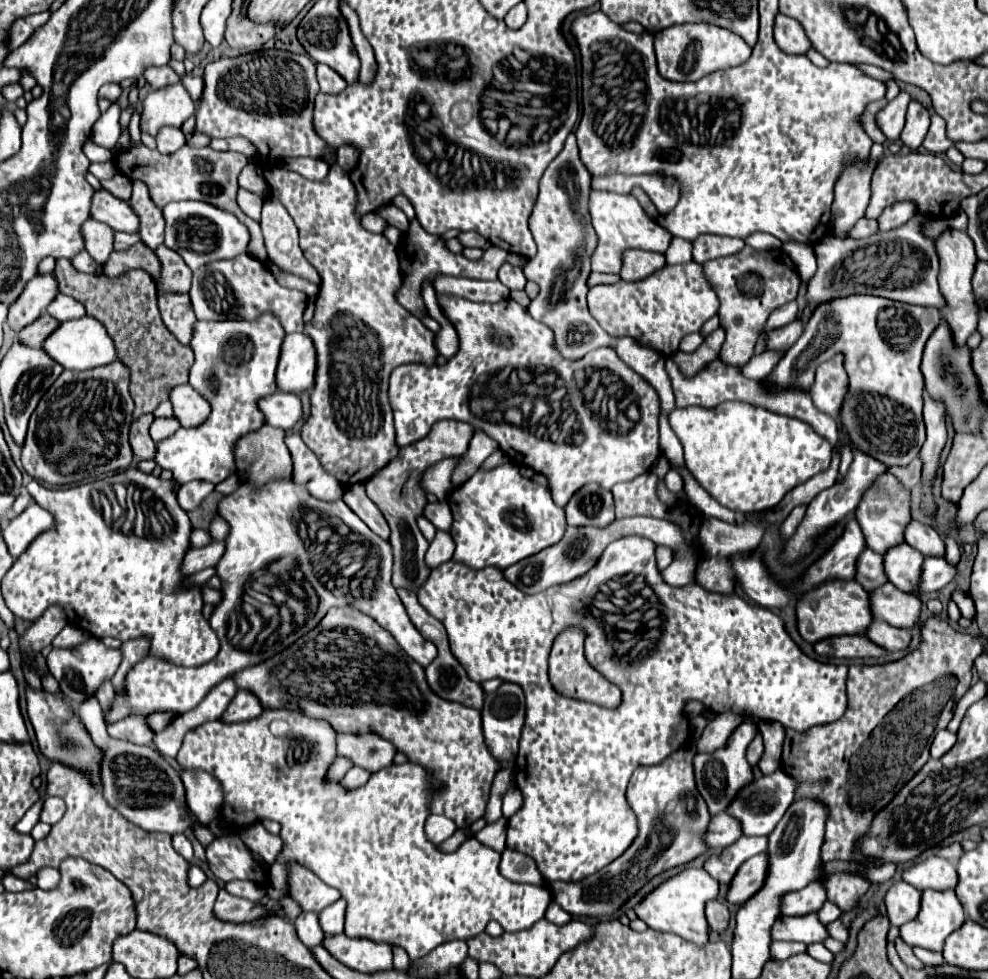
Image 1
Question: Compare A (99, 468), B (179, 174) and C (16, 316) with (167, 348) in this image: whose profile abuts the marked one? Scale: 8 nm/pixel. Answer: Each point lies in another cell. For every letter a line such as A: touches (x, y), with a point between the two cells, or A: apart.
A: touches (129, 386)
B: apart
C: touches (56, 282)

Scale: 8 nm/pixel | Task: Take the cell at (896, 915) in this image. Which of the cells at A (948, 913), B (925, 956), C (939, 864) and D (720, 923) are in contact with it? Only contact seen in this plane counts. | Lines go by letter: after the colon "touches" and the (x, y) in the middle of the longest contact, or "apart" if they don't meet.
A: touches (917, 913)
B: apart
C: touches (912, 885)
D: apart

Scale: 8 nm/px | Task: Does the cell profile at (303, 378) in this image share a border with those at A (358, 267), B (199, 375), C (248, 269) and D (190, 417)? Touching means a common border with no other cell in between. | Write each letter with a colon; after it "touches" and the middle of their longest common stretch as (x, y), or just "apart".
A: touches (315, 356)
B: touches (277, 364)
C: touches (294, 332)
D: apart

